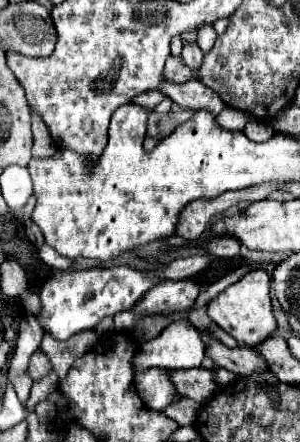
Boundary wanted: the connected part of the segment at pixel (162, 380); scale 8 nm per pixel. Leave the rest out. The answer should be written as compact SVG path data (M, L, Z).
M149 369L149 373L137 373L135 389L141 401L153 411L169 407L173 401L173 393L175 393L163 369Z

